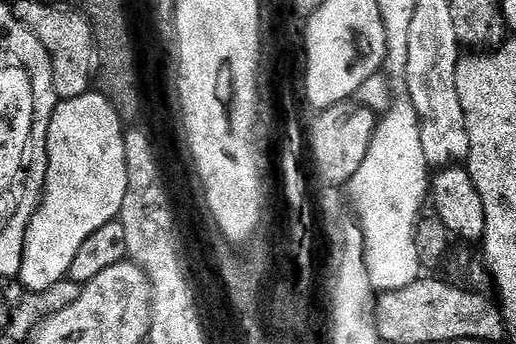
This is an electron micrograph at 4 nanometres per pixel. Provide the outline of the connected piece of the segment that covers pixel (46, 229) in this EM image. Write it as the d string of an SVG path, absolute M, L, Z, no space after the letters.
M90 90L86 95L80 97L72 97L71 99L63 99L56 105L56 113L52 113L52 125L48 129L48 173L44 181L44 189L42 190L42 200L36 209L36 213L32 217L32 221L28 225L28 233L24 237L24 261L22 268L18 274L23 287L28 291L53 291L58 284L63 282L69 276L72 269L72 261L76 257L76 253L80 250L80 245L84 245L84 241L88 241L88 237L92 237L92 233L96 233L96 229L100 229L102 225L108 225L115 222L121 216L122 209L126 205L129 193L129 175L128 165L125 159L125 134L124 124L121 117L114 108L113 102L105 94L99 93L97 90Z

